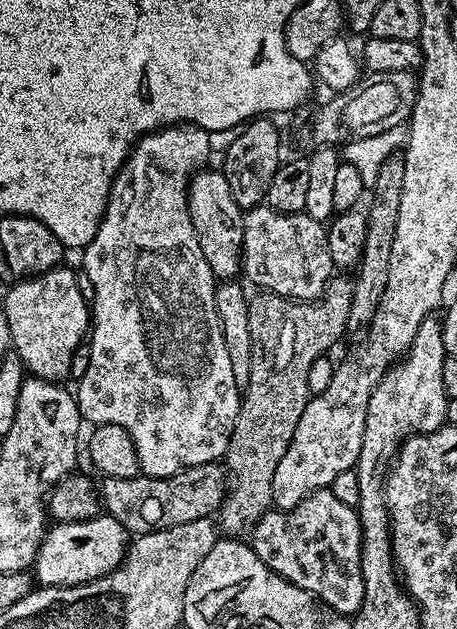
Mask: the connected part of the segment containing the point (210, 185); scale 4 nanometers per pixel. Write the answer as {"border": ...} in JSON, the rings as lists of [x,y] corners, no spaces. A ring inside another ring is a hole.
{"border":[[[203,168],[195,172],[193,179],[189,182],[189,213],[191,226],[195,226],[195,234],[203,250],[203,258],[207,258],[214,277],[224,282],[234,279],[243,268],[241,247],[245,212],[235,202],[231,194],[231,186],[227,186],[224,171],[207,169]]]}

